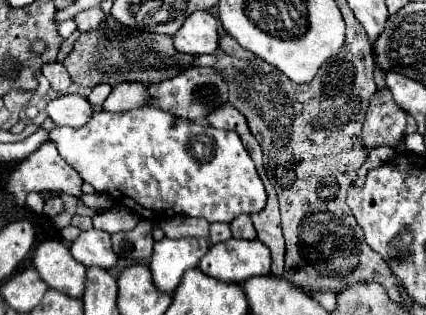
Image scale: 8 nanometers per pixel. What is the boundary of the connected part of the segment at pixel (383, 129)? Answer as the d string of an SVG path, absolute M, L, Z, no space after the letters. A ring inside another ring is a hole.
M378 89L372 95L372 101L364 119L364 145L368 149L388 145L394 147L398 139L404 135L406 113L396 107L388 89Z

